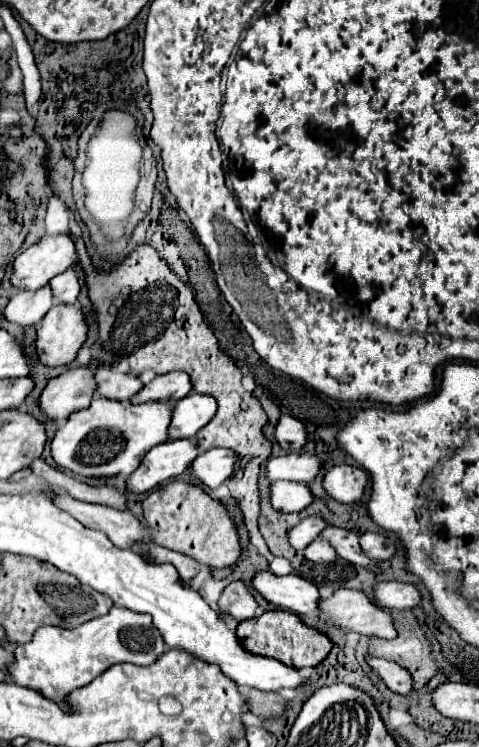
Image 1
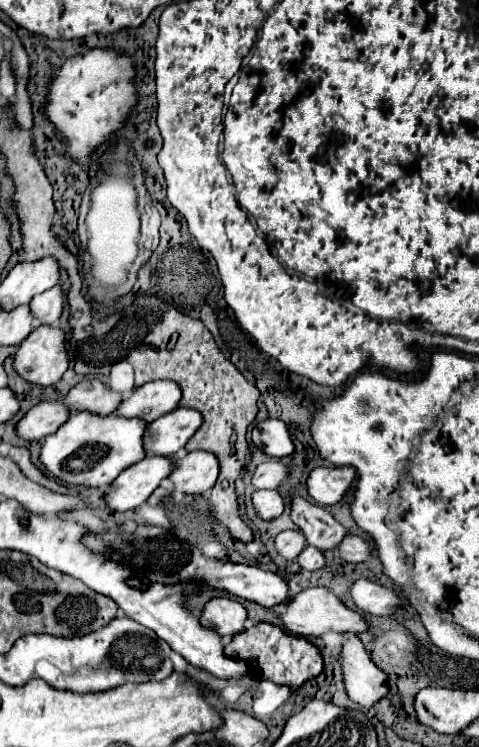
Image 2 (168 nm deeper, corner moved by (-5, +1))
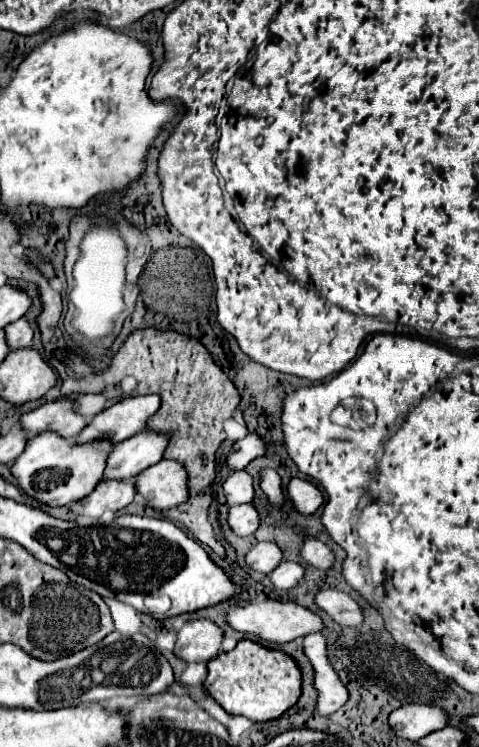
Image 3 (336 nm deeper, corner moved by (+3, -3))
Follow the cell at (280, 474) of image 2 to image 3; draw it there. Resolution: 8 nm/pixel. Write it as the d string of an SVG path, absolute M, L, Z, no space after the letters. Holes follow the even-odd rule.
M236 471L230 473L228 479L222 483L222 491L226 495L228 505L240 505L240 503L250 503L254 499L254 487L252 487L252 477L246 471Z

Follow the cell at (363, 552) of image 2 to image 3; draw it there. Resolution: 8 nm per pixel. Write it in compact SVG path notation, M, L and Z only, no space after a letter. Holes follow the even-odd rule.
M306 539L300 547L300 557L316 569L330 569L334 563L332 551L318 539Z

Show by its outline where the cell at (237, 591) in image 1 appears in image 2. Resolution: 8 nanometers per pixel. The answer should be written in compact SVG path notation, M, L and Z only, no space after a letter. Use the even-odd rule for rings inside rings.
M214 597L206 603L202 613L202 625L214 627L222 637L234 637L236 633L244 631L244 621L248 613L242 603L232 597Z

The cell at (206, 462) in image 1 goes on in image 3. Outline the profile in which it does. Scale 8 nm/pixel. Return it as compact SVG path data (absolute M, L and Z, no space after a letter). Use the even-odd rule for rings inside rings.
M162 459L160 463L144 469L134 479L136 493L144 497L146 505L158 511L178 507L188 499L188 475L176 461Z

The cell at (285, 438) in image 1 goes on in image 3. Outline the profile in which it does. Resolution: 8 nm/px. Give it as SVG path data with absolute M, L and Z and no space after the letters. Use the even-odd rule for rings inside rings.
M250 433L250 435L246 435L244 439L240 439L240 441L236 441L236 443L232 445L230 455L228 455L228 459L226 459L226 467L228 467L230 471L240 471L240 469L244 469L252 459L264 455L264 449L266 449L266 447L264 447L262 439L260 439L256 433Z

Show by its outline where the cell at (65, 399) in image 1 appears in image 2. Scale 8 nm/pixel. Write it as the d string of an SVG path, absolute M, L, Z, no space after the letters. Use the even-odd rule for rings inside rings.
M64 397L58 399L44 399L38 405L34 405L20 421L18 421L18 435L26 441L40 441L50 433L56 433L56 429L70 417L68 409L64 409Z

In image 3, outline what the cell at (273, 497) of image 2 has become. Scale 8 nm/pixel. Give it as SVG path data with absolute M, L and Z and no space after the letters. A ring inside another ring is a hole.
M252 503L246 505L234 505L228 511L228 525L234 535L248 537L258 529L258 511Z

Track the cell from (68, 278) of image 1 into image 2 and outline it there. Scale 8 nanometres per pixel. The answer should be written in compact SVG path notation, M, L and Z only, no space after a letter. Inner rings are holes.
M60 285L36 295L30 301L32 313L40 325L52 325L54 321L60 319L64 307L66 307L66 295Z

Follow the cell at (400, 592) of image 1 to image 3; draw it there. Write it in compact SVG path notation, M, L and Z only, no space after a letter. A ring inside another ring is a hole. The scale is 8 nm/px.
M336 589L320 591L314 597L314 603L322 611L326 611L332 617L332 621L338 623L340 627L358 627L364 621L360 605L348 593L342 593Z

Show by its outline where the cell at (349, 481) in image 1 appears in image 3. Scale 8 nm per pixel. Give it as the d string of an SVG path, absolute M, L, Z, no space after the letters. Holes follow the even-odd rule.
M292 479L288 483L288 499L302 515L312 515L324 503L320 489L306 479Z

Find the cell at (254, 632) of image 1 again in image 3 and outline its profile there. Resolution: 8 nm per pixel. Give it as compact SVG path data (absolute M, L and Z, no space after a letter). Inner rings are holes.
M242 639L232 651L222 653L208 663L204 689L226 713L244 715L254 723L266 723L278 719L296 705L300 697L300 683L302 673L292 657L284 651L268 649L252 643L250 639Z

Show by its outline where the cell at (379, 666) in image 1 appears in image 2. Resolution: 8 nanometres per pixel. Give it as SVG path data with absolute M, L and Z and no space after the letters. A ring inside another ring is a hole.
M348 633L348 643L342 647L340 663L346 691L352 701L362 707L372 707L374 701L388 695L388 675L370 659L370 653L358 635Z

